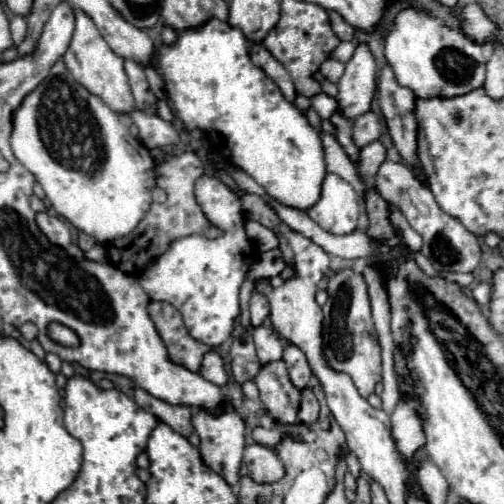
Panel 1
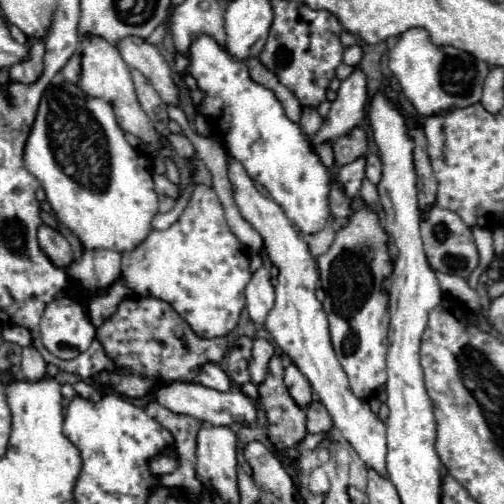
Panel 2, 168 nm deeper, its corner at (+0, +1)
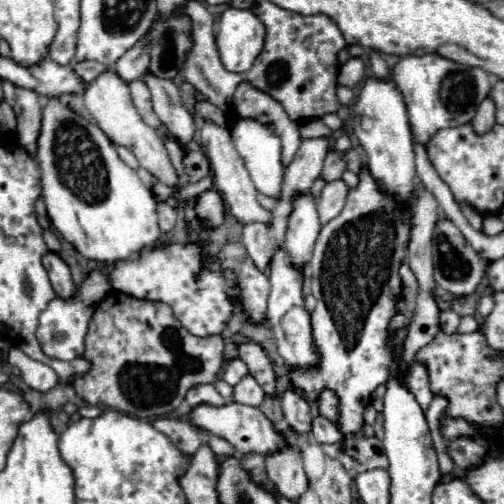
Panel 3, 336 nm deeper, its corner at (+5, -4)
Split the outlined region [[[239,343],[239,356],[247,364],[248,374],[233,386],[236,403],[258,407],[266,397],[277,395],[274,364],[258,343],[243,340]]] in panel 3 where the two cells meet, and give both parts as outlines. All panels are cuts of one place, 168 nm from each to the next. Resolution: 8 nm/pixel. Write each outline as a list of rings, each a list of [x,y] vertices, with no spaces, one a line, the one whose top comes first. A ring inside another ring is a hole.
[[[243,340],[239,343],[239,356],[247,364],[248,374],[255,378],[266,397],[277,395],[277,378],[274,364],[258,343]]]
[[[250,374],[245,375],[237,385],[233,386],[232,400],[236,403],[258,407],[265,398],[262,387]]]

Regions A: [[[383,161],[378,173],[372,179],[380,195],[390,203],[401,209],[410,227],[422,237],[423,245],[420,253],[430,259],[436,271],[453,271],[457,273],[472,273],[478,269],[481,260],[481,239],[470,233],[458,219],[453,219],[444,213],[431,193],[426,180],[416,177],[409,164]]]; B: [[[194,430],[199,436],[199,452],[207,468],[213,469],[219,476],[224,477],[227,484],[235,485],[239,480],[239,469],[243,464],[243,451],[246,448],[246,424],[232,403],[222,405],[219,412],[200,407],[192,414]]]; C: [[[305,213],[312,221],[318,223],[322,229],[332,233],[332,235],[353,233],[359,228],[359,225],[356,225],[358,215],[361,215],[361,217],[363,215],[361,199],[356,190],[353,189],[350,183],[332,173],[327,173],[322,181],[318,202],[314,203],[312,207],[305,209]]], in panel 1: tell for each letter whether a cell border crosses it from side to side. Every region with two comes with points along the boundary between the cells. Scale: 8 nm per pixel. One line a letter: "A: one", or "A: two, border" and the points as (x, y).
A: one
B: one
C: one

